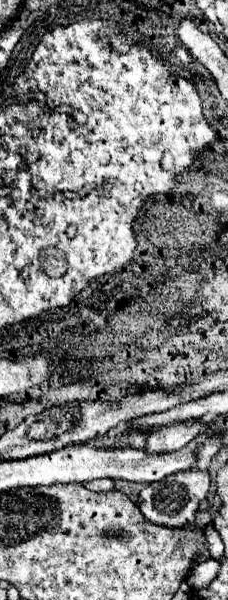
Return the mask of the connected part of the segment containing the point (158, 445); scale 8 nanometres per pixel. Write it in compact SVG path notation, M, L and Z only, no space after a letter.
M178 423L172 427L160 427L150 433L146 441L146 453L148 455L162 455L162 453L172 453L176 449L186 447L198 433L210 431L208 423Z

